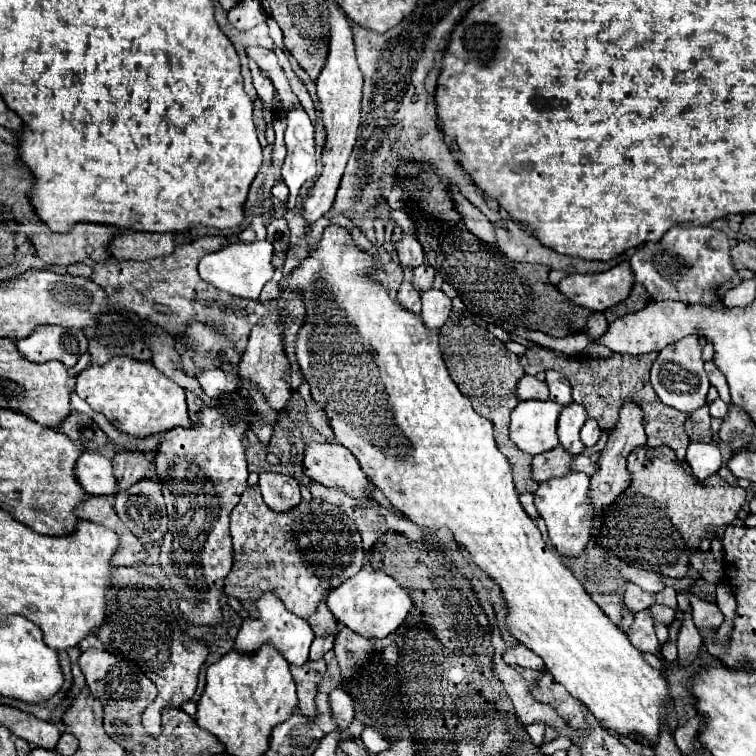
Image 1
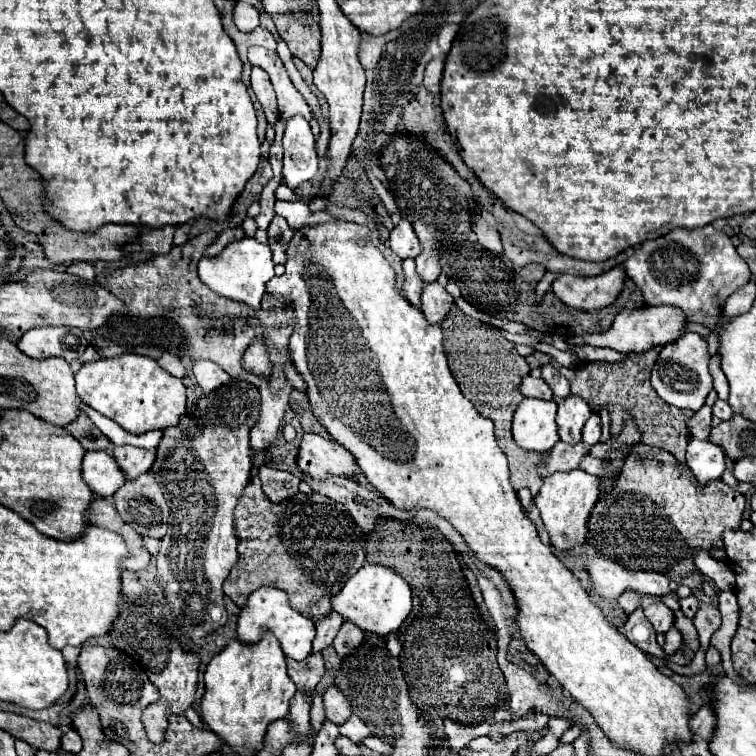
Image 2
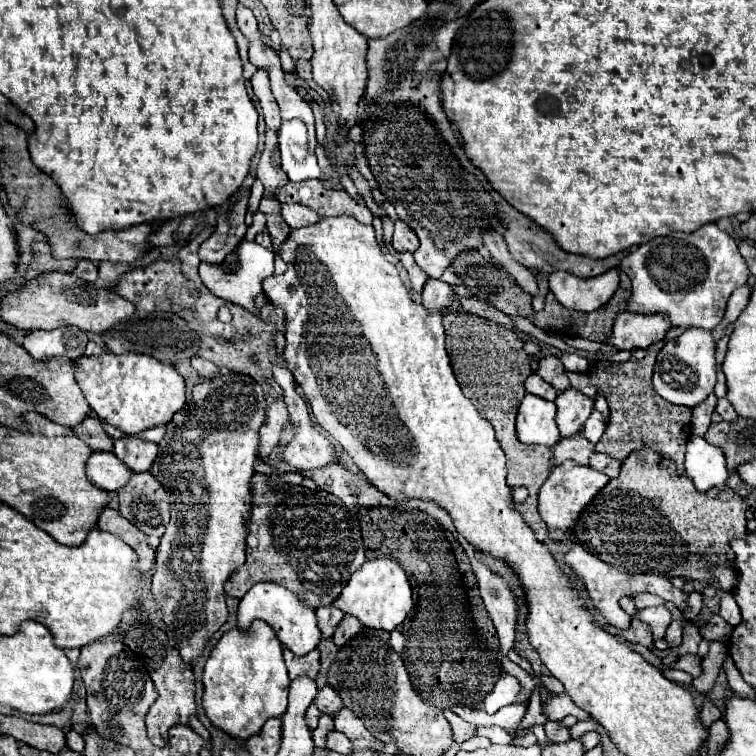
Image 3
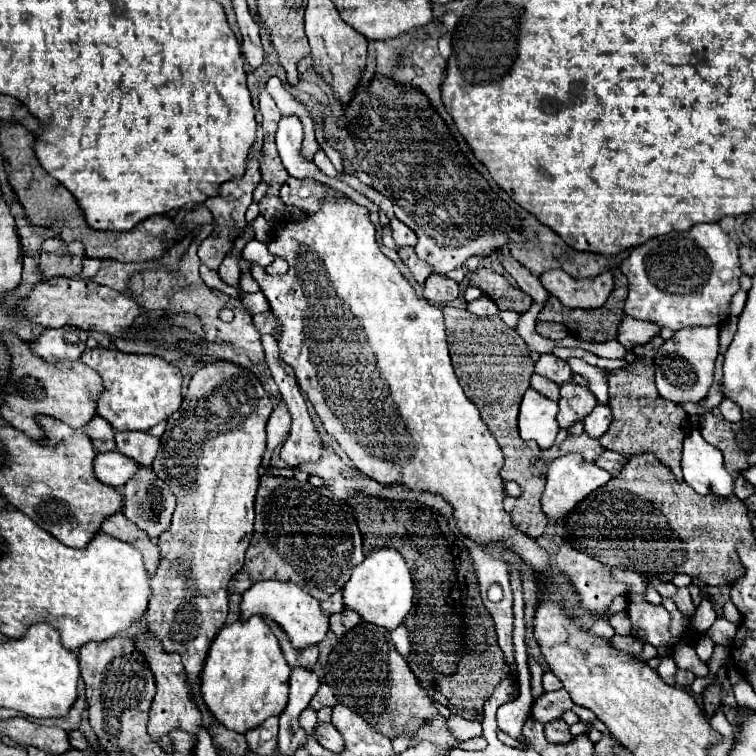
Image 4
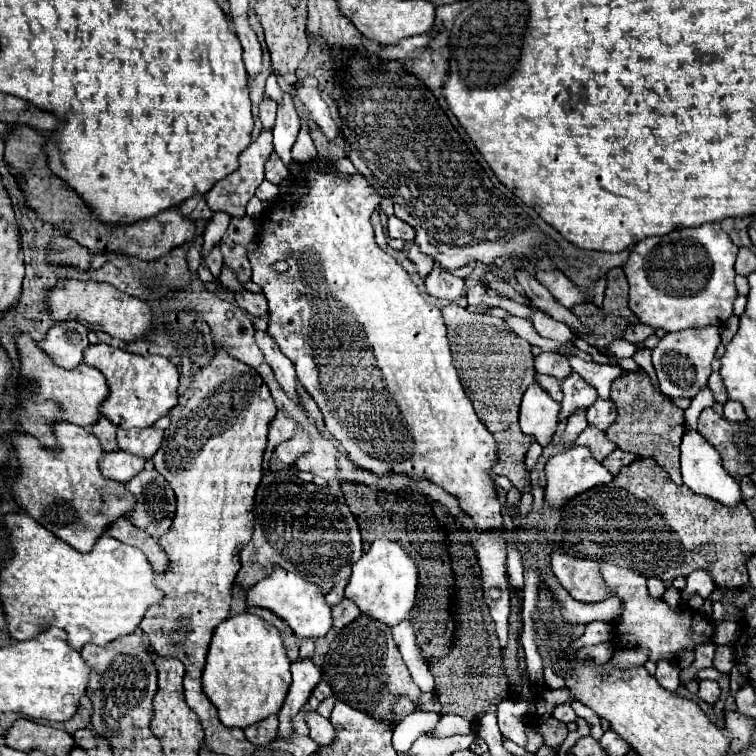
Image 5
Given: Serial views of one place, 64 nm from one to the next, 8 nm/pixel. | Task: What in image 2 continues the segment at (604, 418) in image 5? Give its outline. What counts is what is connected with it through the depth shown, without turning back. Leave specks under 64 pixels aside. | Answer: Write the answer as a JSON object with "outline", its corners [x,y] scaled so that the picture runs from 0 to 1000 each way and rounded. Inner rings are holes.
{"outline":[[[783,548],[770,566],[770,585],[778,590],[786,590],[791,587],[791,582],[794,582],[794,550]]]}

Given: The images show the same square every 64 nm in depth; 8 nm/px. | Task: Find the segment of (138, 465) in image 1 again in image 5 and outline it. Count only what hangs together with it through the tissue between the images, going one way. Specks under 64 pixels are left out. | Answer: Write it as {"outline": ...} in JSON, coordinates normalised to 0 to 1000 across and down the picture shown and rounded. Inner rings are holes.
{"outline":[[[201,563],[175,566],[175,569],[156,569],[156,574],[153,574],[159,595],[180,601],[190,608],[198,608],[209,598],[214,579],[217,579],[217,571],[206,569]]]}

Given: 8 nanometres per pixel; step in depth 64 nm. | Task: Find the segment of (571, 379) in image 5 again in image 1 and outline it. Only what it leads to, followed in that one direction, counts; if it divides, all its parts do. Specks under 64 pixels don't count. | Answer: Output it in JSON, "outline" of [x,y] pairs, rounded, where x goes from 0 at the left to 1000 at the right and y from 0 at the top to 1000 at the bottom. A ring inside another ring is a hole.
{"outline":[[[757,532],[751,540],[743,540],[741,556],[738,556],[738,582],[741,590],[749,593],[757,603],[770,601],[772,587],[767,582],[767,566],[775,558],[775,545],[767,540],[767,534]]]}

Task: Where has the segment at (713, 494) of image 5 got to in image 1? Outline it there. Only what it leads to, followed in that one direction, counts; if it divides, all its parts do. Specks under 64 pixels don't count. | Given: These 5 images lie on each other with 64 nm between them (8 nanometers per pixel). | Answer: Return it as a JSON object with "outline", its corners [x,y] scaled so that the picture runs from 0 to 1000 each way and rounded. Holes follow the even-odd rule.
{"outline":[[[915,585],[907,595],[907,611],[913,614],[923,635],[934,635],[937,630],[950,624],[950,619],[955,616],[955,603],[947,587]]]}

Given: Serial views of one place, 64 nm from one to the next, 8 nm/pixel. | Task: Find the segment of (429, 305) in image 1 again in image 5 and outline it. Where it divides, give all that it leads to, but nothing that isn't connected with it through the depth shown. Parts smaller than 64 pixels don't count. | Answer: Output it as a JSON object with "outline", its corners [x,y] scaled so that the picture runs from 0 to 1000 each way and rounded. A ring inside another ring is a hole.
{"outline":[[[574,352],[566,368],[561,370],[563,386],[574,394],[603,399],[614,389],[614,370],[598,365],[595,360],[585,357],[582,352]]]}

